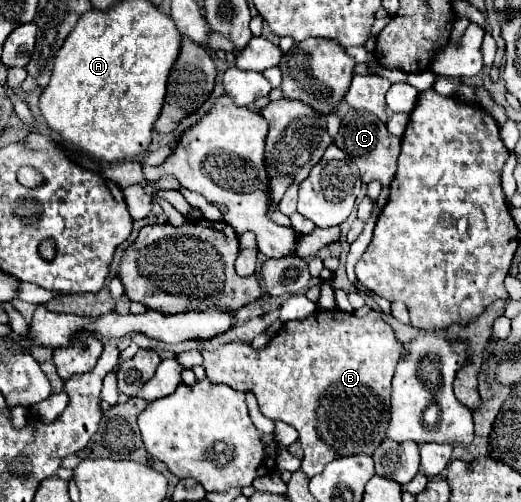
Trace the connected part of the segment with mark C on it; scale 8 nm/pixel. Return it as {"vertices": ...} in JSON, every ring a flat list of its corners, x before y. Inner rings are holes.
{"vertices":[[350,109,344,117,342,117,342,125,340,131,334,139,334,143,352,157,352,161,358,165,360,169,360,177,364,183,372,183,372,181,380,181,384,187,388,187,396,175,396,157,400,153,400,139,390,135,386,125,372,113,360,113]]}

